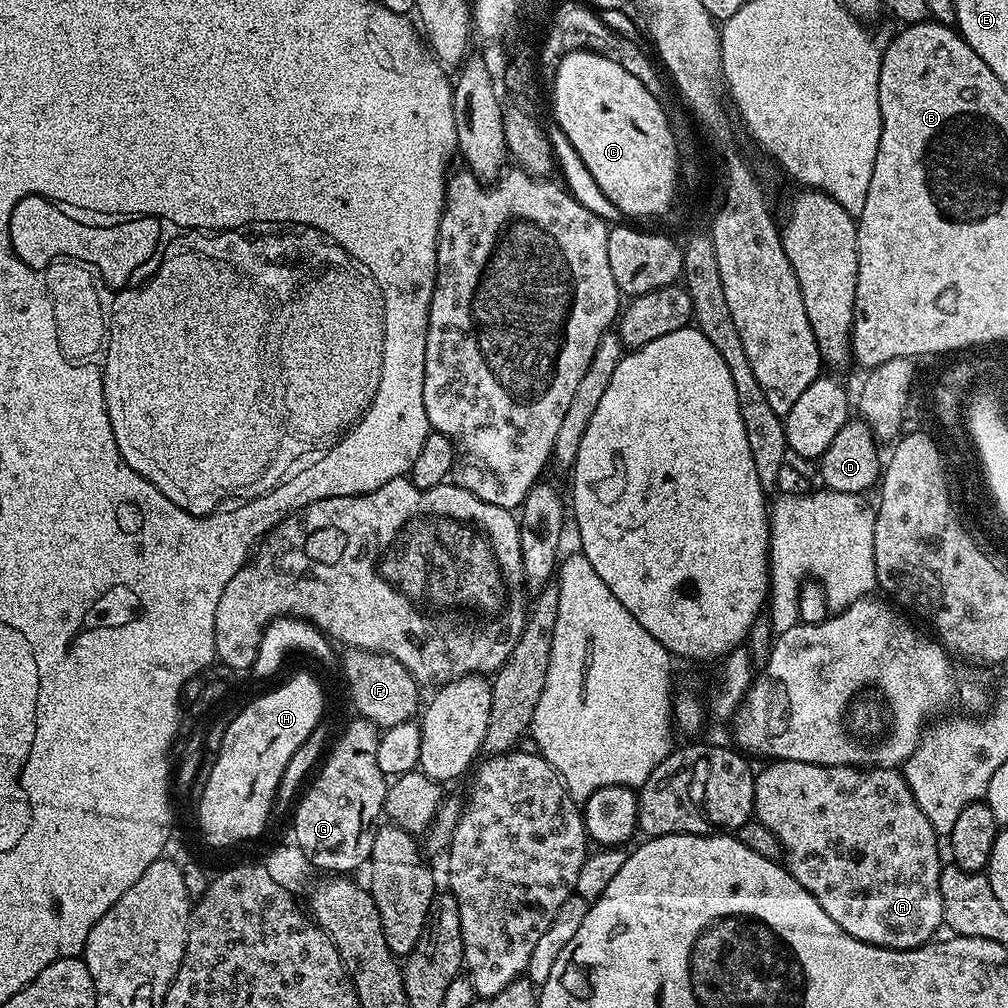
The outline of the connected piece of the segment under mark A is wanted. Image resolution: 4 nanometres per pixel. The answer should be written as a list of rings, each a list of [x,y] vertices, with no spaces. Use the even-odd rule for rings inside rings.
[[[772,760],[765,763],[765,766],[761,772],[757,771],[753,779],[752,790],[752,811],[755,819],[762,826],[766,828],[779,841],[780,851],[782,853],[783,863],[786,865],[787,871],[794,877],[801,886],[808,891],[809,894],[816,900],[818,906],[822,908],[834,920],[838,922],[838,926],[842,930],[846,930],[848,936],[858,938],[863,944],[877,944],[880,948],[920,948],[923,944],[929,943],[937,935],[935,934],[939,928],[942,928],[944,924],[944,911],[942,910],[942,890],[940,889],[940,869],[942,867],[942,861],[940,861],[940,848],[938,843],[938,837],[934,826],[930,822],[930,818],[926,818],[926,814],[922,814],[922,810],[918,806],[918,802],[914,798],[914,794],[910,790],[910,786],[904,780],[903,771],[895,768],[853,768],[852,766],[826,766],[825,764],[811,764],[810,762],[794,762],[793,760]]]

